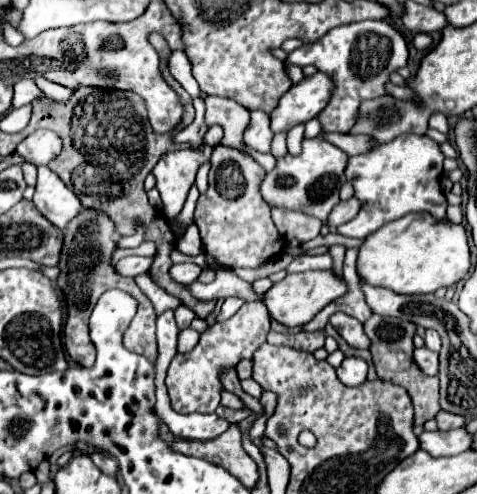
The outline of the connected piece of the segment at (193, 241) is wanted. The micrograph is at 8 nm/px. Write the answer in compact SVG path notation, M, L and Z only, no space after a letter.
M191 224L189 230L183 234L183 238L177 242L177 250L183 252L185 256L201 254L201 240L199 240L199 230L195 224Z

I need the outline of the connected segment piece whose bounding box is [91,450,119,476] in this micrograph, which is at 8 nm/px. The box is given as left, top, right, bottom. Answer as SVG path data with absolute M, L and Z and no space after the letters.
M95 450L93 454L91 454L91 458L93 458L93 462L103 470L103 472L107 472L107 474L113 474L113 476L117 476L117 470L119 470L119 466L117 466L117 462L111 458L111 456L107 456L105 452L99 452L99 450Z

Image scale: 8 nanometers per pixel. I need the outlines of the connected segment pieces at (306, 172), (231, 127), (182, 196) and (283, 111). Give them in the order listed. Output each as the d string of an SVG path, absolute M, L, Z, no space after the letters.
M321 136L303 140L303 152L299 156L287 154L285 158L277 160L275 170L269 172L261 182L261 194L273 206L301 210L319 220L325 220L329 218L333 206L339 204L339 190L347 182L347 162L349 156Z
M209 96L205 100L205 106L207 106L205 124L207 126L219 124L225 130L221 146L229 146L245 152L243 130L249 122L249 110L245 110L241 104L233 102L231 98L221 98L221 96Z
M201 145L196 150L177 150L167 152L159 164L153 168L153 176L157 178L157 190L161 192L163 200L163 214L165 218L175 218L195 184L197 168L209 160L213 148L209 145Z
M315 72L303 82L291 86L279 98L277 108L269 114L273 134L289 132L293 126L305 124L311 118L315 118L327 106L331 92L333 82L321 72Z

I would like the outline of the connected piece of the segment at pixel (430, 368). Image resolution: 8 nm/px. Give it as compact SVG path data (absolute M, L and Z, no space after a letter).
M415 348L413 358L425 374L437 374L437 352L431 352L427 348Z

